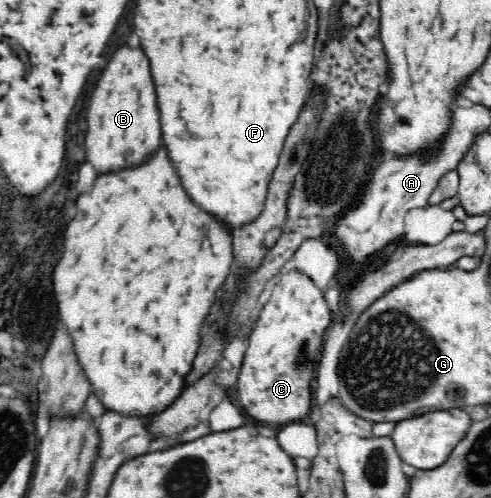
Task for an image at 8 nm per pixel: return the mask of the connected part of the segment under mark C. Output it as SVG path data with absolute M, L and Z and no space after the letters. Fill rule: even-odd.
M291 270L280 276L275 284L271 298L262 307L258 319L254 324L255 332L248 338L248 347L243 359L241 374L235 384L241 406L261 423L287 425L293 421L301 421L309 414L312 406L312 392L314 374L317 370L315 358L319 356L322 348L322 339L331 324L332 311L325 299L325 293L319 291L311 278L303 272Z

